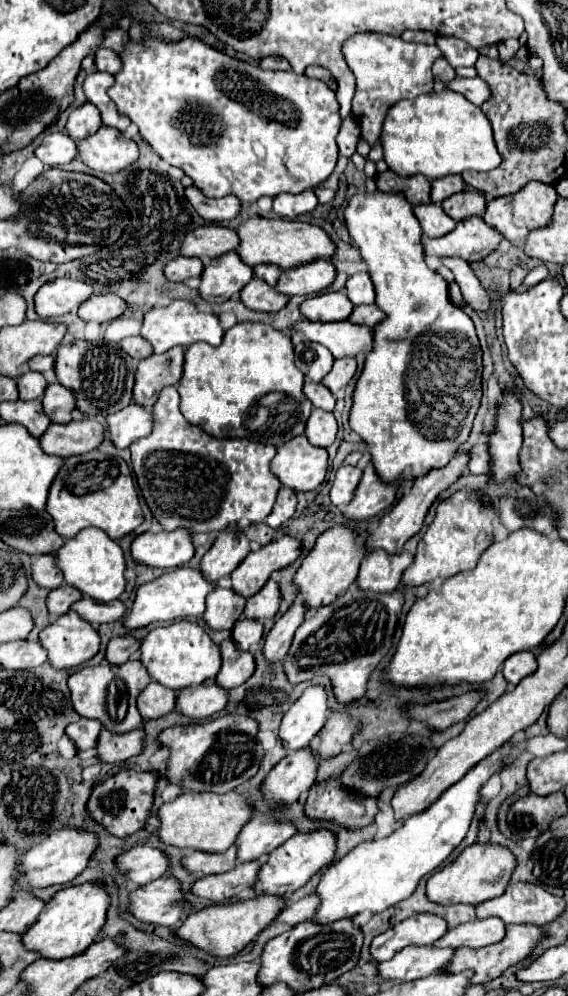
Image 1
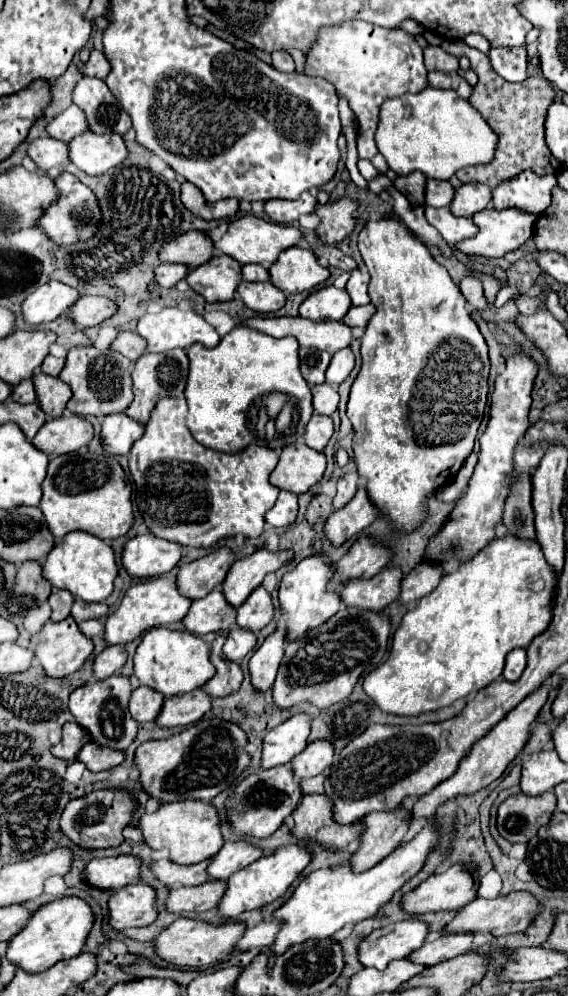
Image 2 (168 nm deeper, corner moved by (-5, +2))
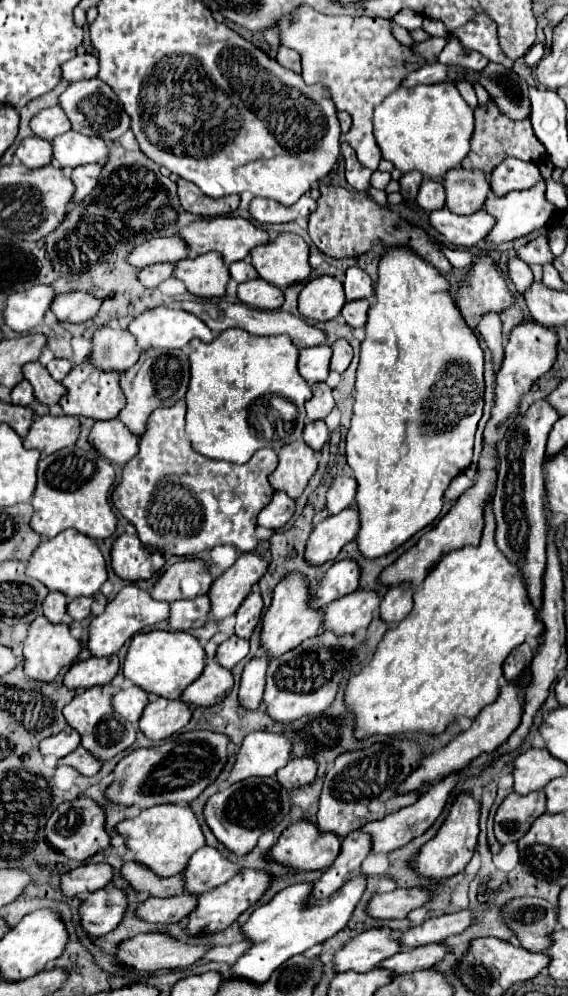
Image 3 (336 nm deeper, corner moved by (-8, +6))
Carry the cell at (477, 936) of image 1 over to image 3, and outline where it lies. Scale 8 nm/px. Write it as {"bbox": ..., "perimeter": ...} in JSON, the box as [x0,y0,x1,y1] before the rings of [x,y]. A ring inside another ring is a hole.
{"bbox":[380,944,450,974],"perimeter":[[[424,944],[418,948],[402,950],[396,956],[392,956],[390,960],[384,960],[384,964],[380,964],[380,966],[388,968],[396,974],[426,970],[426,968],[432,968],[434,964],[438,964],[448,952],[450,952],[450,948],[446,944]]]}

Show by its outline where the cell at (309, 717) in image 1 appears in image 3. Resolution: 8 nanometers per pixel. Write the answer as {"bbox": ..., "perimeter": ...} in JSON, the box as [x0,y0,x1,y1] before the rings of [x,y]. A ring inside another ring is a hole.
{"bbox":[228,732,292,782],"perimeter":[[[252,732],[244,738],[236,756],[236,764],[228,782],[238,782],[250,776],[274,776],[292,754],[292,742],[284,734]]]}

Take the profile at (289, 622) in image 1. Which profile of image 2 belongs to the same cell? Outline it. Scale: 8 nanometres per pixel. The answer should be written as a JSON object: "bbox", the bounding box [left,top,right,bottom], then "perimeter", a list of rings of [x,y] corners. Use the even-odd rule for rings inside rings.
{"bbox":[249,628,285,692],"perimeter":[[[279,628],[271,636],[267,636],[261,648],[251,656],[249,676],[255,690],[265,692],[267,688],[273,686],[279,662],[283,658],[283,650],[285,650],[285,630]]]}

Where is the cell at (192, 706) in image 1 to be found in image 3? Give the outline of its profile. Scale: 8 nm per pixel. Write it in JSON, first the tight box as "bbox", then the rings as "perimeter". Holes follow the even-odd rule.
{"bbox":[138,698,194,740],"perimeter":[[[152,698],[138,722],[138,728],[150,740],[164,740],[180,732],[190,722],[192,710],[194,708],[188,708],[184,700]]]}

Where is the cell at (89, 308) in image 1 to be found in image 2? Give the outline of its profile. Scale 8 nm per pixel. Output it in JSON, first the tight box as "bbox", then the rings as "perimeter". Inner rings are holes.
{"bbox":[69,296,117,328],"perimeter":[[[81,296],[71,308],[69,308],[69,318],[87,328],[87,326],[97,326],[103,320],[111,318],[115,314],[117,306],[105,298],[105,296]]]}

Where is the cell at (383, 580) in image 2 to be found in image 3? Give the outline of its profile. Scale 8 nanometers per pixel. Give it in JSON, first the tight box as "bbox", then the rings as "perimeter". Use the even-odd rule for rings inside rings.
{"bbox":[324,588,382,634],"perimeter":[[[360,588],[348,596],[342,596],[324,608],[324,630],[336,634],[354,634],[366,630],[378,612],[382,596],[376,590]]]}

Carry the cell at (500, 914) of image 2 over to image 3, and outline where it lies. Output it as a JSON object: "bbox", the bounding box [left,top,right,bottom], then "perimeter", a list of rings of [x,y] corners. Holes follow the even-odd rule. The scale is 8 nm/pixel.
{"bbox":[400,910,476,946],"perimeter":[[[460,910],[460,912],[452,912],[452,914],[442,914],[442,916],[434,916],[426,922],[422,922],[420,926],[410,928],[406,934],[402,934],[400,942],[404,946],[422,946],[422,944],[432,944],[432,942],[444,942],[450,936],[462,934],[468,926],[472,926],[476,920],[476,912],[474,910]]]}

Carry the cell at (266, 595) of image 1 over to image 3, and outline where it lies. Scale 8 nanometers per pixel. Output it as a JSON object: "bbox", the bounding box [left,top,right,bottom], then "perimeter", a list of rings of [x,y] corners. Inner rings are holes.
{"bbox":[236,592,262,638],"perimeter":[[[252,592],[246,596],[246,600],[236,610],[236,636],[250,638],[256,630],[260,618],[262,618],[262,596],[258,592]]]}

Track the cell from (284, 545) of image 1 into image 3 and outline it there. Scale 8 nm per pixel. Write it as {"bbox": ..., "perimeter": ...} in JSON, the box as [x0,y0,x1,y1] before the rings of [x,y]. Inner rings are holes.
{"bbox":[208,554,268,622],"perimeter":[[[240,554],[236,564],[230,566],[222,576],[218,576],[208,592],[212,602],[210,616],[220,622],[232,612],[236,612],[236,608],[250,594],[252,586],[266,574],[266,570],[268,562],[260,554]]]}

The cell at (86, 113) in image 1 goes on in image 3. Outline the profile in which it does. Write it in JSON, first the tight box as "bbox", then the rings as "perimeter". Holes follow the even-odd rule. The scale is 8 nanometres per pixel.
{"bbox":[30,106,72,140],"perimeter":[[[54,106],[54,108],[46,108],[46,110],[38,112],[32,118],[30,128],[34,130],[36,136],[40,136],[44,140],[54,140],[56,136],[72,130],[72,122],[60,106]]]}

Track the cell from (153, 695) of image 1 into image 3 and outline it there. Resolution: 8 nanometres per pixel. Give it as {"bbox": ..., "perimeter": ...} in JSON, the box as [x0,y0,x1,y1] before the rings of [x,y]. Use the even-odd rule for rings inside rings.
{"bbox":[112,686,150,724],"perimeter":[[[130,686],[130,688],[126,688],[126,690],[122,690],[114,696],[112,706],[126,720],[130,720],[132,724],[138,724],[138,720],[142,718],[142,712],[144,712],[148,702],[150,702],[148,692],[144,692],[140,686]]]}

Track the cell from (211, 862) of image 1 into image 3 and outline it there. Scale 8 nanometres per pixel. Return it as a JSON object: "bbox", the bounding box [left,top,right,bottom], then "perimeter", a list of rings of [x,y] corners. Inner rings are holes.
{"bbox":[122,860,184,898],"perimeter":[[[134,860],[122,866],[122,876],[132,884],[136,892],[148,892],[150,896],[164,898],[164,896],[176,896],[184,892],[184,874],[162,878],[156,872],[152,872],[148,866]]]}

